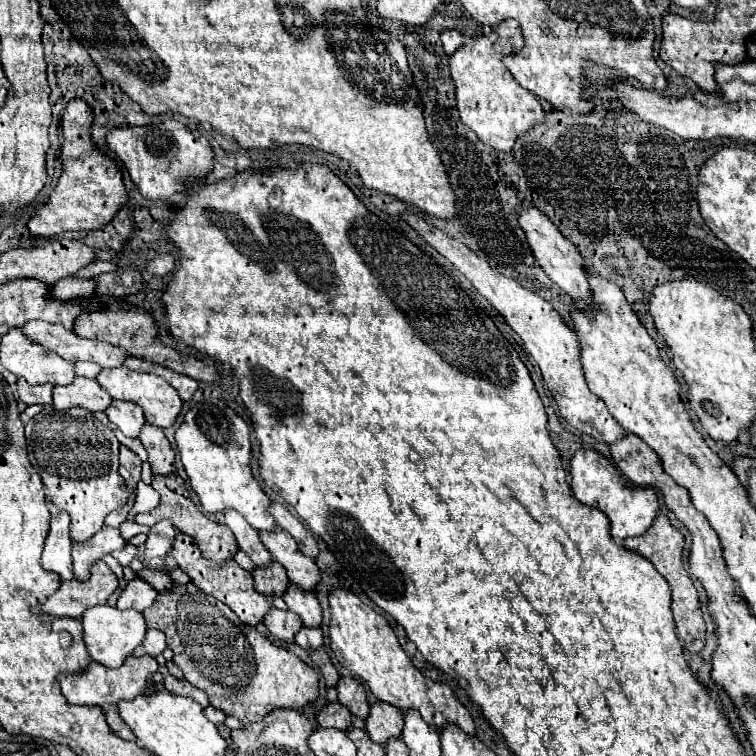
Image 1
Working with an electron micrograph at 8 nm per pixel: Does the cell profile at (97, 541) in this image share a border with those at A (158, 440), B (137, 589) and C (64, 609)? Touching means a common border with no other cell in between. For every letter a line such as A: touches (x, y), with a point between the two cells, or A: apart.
A: apart
B: apart
C: touches (89, 573)

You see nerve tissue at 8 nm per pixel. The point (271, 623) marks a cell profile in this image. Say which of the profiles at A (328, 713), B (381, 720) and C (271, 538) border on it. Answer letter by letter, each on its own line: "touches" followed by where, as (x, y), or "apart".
A: apart
B: apart
C: apart

